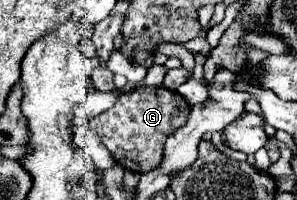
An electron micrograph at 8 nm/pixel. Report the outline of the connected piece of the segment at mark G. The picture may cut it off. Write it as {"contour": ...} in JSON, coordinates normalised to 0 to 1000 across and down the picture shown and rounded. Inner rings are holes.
{"contour":[[[465,430],[444,460],[397,480],[370,550],[316,580],[303,640],[343,690],[397,820],[444,860],[498,860],[539,820],[559,690],[626,620],[633,560],[640,520],[626,520],[599,460],[539,430]]]}

